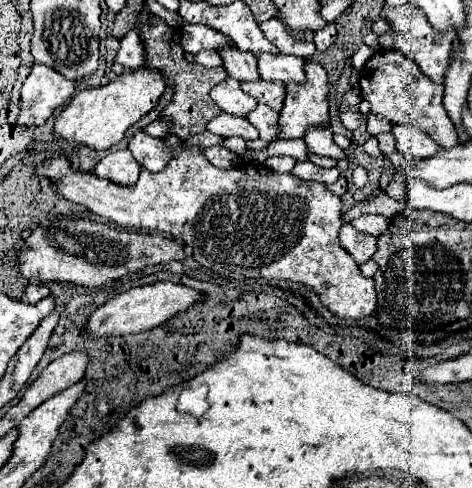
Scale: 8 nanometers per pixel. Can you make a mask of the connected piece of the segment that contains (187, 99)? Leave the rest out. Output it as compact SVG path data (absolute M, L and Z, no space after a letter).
M152 16L148 26L140 26L140 34L142 34L144 46L146 46L146 66L150 64L150 68L156 68L158 72L162 72L162 76L166 76L174 84L174 100L170 106L166 106L162 110L162 118L172 120L170 132L176 134L180 140L186 140L192 134L204 132L208 120L222 112L210 98L210 90L214 84L228 78L226 70L222 66L220 68L204 68L196 62L186 62L184 50L180 46L180 34L182 34L180 28L170 28L158 16Z

